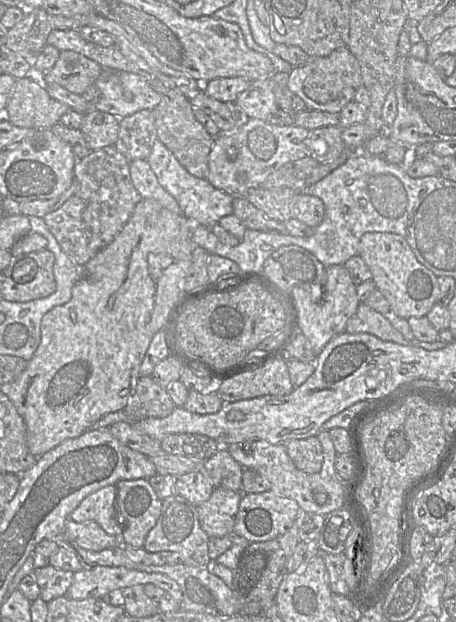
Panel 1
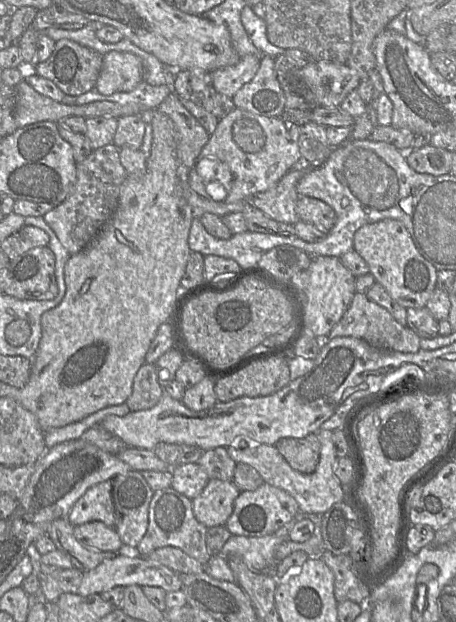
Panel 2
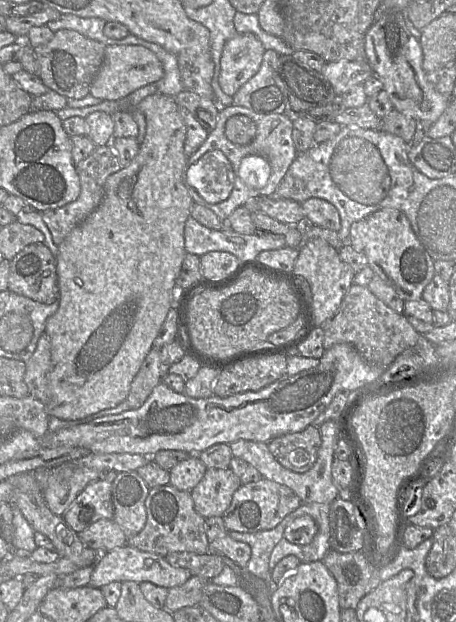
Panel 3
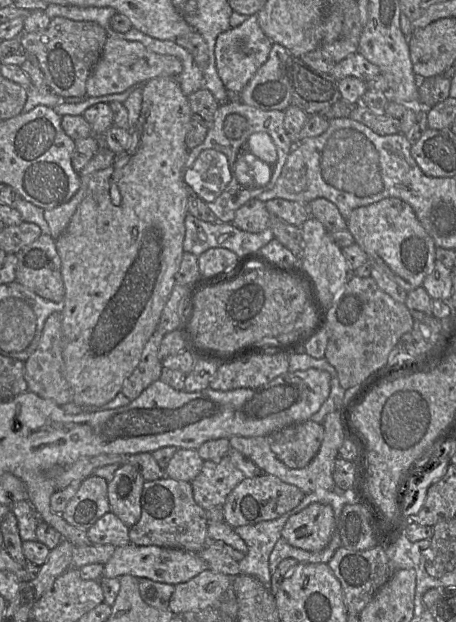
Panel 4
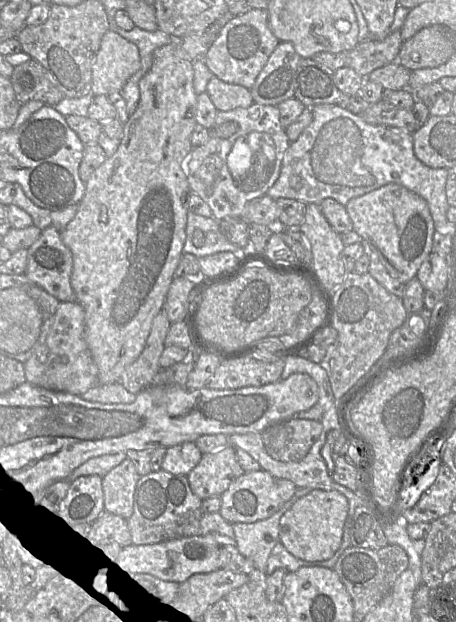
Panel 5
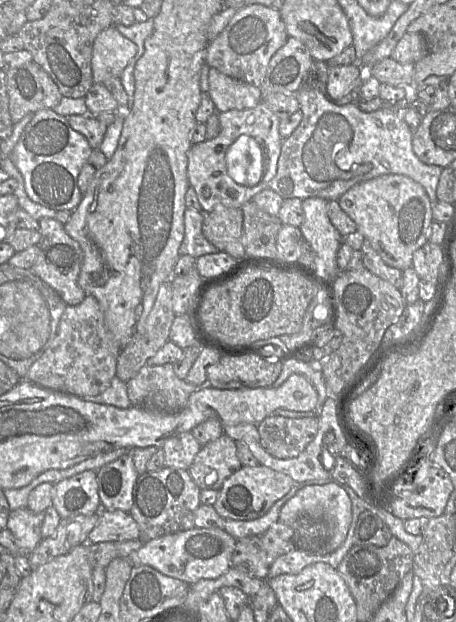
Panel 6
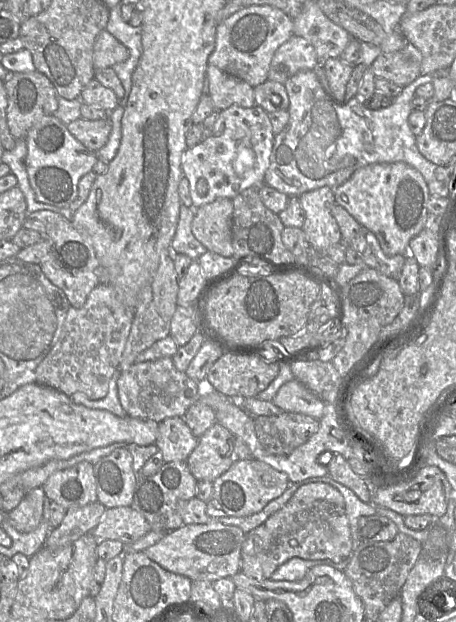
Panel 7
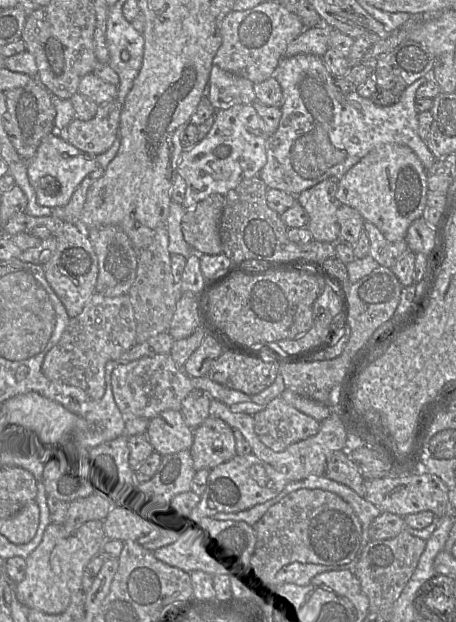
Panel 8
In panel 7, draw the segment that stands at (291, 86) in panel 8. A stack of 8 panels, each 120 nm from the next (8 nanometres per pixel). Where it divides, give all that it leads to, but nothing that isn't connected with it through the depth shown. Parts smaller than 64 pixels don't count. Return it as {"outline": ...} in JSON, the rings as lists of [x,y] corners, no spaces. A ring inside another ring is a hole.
{"outline":[[[304,70],[296,73],[285,83],[289,97],[289,121],[285,128],[274,136],[270,164],[265,173],[264,184],[288,195],[299,197],[305,192],[324,186],[335,189],[347,181],[359,168],[372,163],[404,162],[418,170],[427,183],[434,179],[438,165],[427,160],[419,151],[417,136],[412,132],[409,116],[413,111],[412,99],[416,96],[416,89],[432,82],[432,76],[420,75],[412,83],[405,86],[402,92],[395,97],[392,105],[372,110],[365,106],[359,96],[353,97],[347,103],[337,102],[321,85],[317,74],[313,70]]]}

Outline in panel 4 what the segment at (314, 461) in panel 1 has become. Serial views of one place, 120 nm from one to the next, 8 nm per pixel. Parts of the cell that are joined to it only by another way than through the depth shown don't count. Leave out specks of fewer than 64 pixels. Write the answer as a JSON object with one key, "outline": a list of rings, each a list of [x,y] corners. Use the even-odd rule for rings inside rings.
{"outline":[[[307,420],[269,434],[267,442],[275,456],[291,469],[309,465],[324,437],[321,423]]]}

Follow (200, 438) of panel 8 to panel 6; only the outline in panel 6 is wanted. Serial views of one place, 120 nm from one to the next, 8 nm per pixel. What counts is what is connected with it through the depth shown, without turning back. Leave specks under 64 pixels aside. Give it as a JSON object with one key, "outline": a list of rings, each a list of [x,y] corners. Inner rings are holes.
{"outline":[[[224,433],[201,447],[188,471],[201,490],[219,491],[224,481],[241,467],[236,441]]]}

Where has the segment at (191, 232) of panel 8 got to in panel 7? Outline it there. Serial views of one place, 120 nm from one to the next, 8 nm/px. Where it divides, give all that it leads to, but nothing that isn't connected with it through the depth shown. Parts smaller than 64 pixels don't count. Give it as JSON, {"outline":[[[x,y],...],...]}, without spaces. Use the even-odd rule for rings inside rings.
{"outline":[[[218,198],[195,210],[191,230],[208,251],[224,257],[233,256],[233,209],[232,199]]]}

